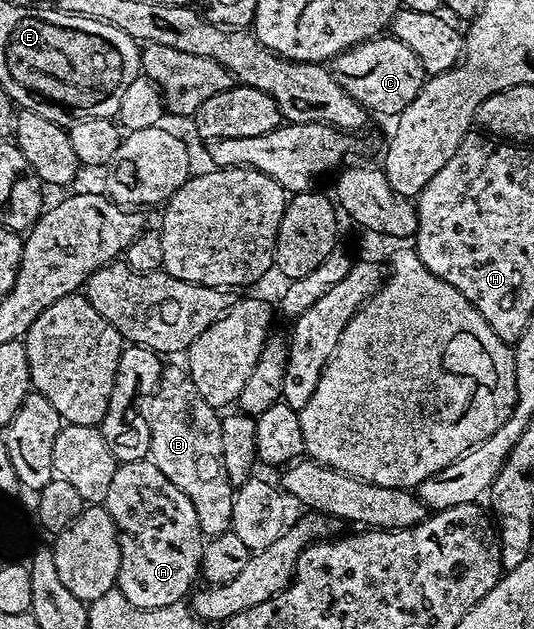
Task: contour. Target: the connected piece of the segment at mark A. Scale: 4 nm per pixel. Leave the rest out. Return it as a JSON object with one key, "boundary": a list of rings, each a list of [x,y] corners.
{"boundary":[[[143,459],[140,461],[124,461],[119,464],[116,475],[112,475],[112,484],[108,490],[108,499],[104,502],[104,507],[108,511],[108,515],[112,515],[112,523],[116,523],[116,531],[118,532],[120,571],[118,572],[116,588],[124,595],[124,599],[128,603],[132,603],[132,607],[140,607],[141,609],[168,607],[172,603],[182,601],[185,598],[185,593],[188,592],[187,594],[189,594],[195,588],[194,580],[199,580],[202,567],[202,550],[204,548],[204,534],[200,527],[200,519],[196,519],[196,507],[192,507],[192,499],[188,499],[188,495],[184,495],[184,491],[180,491],[180,487],[176,487],[176,483],[172,483],[172,479],[168,479],[168,475],[164,475],[164,471],[160,471],[160,467],[156,467],[153,461]]]}

